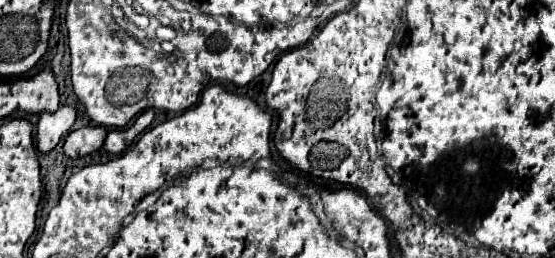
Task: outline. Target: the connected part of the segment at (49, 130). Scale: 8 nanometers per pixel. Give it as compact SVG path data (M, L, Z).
M61 105L57 113L43 113L37 125L37 149L41 153L49 153L61 141L61 137L69 133L75 117L75 109L67 105Z

